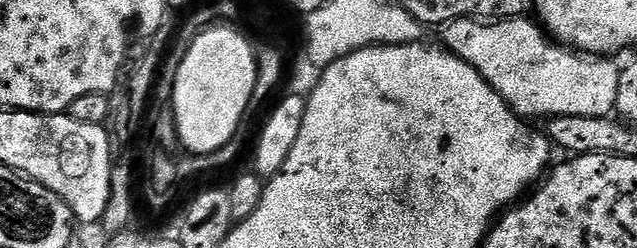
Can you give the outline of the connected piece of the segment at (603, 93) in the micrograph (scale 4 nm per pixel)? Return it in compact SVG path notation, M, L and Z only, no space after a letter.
M473 17L454 19L453 22L447 24L443 28L441 42L447 50L453 52L454 55L460 56L466 63L472 64L480 73L480 77L484 77L484 81L488 81L488 85L492 85L492 89L496 89L496 93L500 93L500 97L504 97L507 103L516 114L523 117L531 117L530 115L544 115L543 117L553 117L563 115L564 117L610 117L615 114L614 106L616 105L616 89L620 85L620 67L614 64L615 60L610 57L601 55L588 55L579 53L571 48L563 47L557 41L551 41L547 32L543 30L537 22L529 23L529 18L519 17L516 19L504 19L501 21L481 21Z

